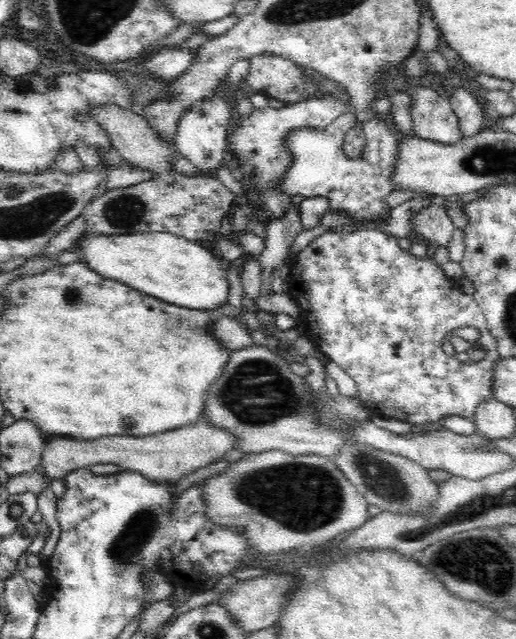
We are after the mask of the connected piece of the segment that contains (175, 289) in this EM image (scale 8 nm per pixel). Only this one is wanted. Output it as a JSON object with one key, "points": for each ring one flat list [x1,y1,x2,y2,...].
{"points":[[160,232,116,235,85,233,78,240,77,248,82,254,81,260,103,278,122,282,163,302,209,311,218,310,228,302,227,270,218,256,185,237]]}

